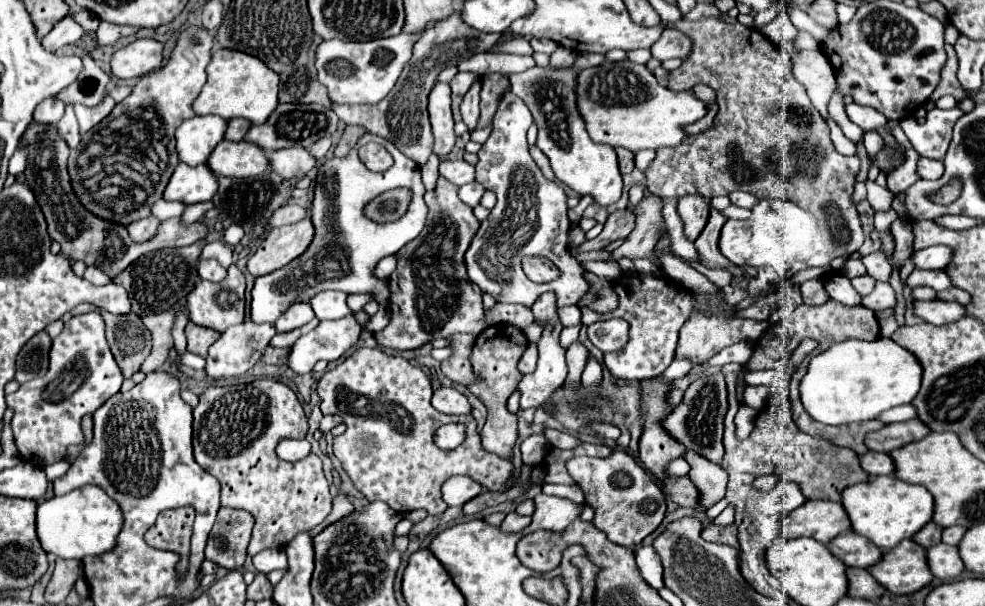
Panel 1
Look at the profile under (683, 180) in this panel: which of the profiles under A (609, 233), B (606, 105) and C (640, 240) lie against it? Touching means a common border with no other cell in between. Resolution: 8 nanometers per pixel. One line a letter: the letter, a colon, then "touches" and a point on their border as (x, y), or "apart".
A: apart
B: touches (671, 146)
C: touches (657, 195)

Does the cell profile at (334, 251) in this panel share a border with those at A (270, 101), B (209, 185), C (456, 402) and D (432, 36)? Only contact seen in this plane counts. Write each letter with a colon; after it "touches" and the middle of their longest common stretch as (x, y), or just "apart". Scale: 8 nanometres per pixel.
A: apart
B: apart
C: apart
D: touches (395, 146)

